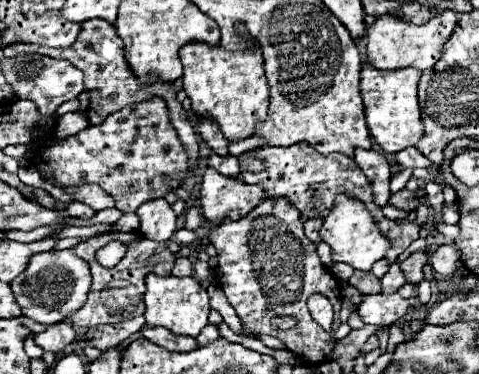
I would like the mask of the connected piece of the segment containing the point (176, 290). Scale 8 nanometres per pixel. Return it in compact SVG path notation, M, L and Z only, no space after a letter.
M148 274L146 278L146 324L158 324L168 328L172 334L178 336L192 336L196 338L200 334L200 330L208 324L208 314L210 314L210 302L208 302L208 294L206 290L192 278L176 278L176 276L156 276L156 274Z

